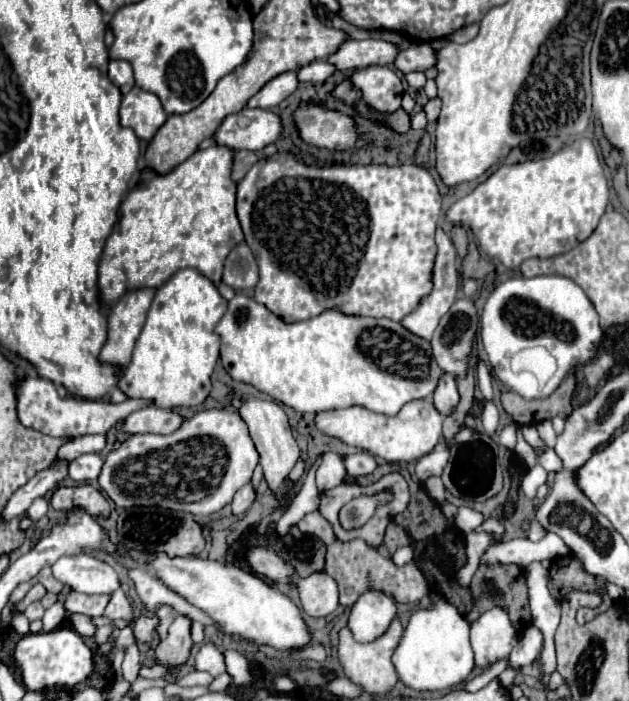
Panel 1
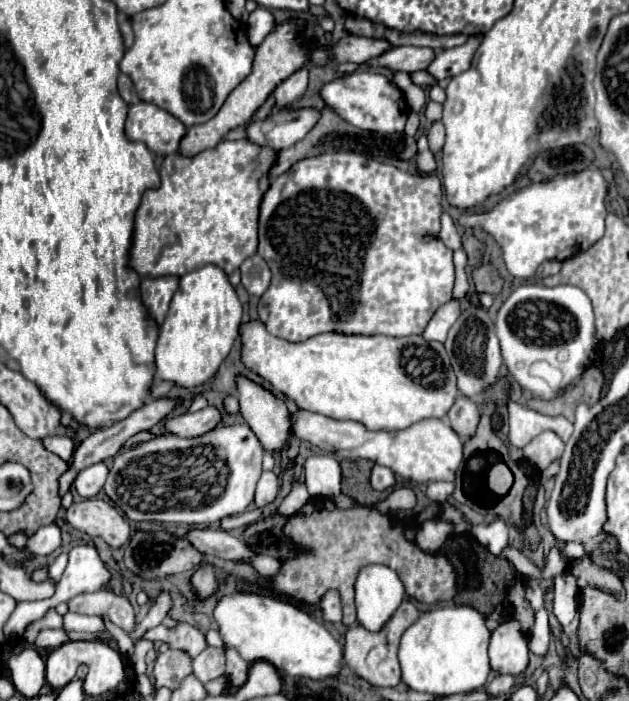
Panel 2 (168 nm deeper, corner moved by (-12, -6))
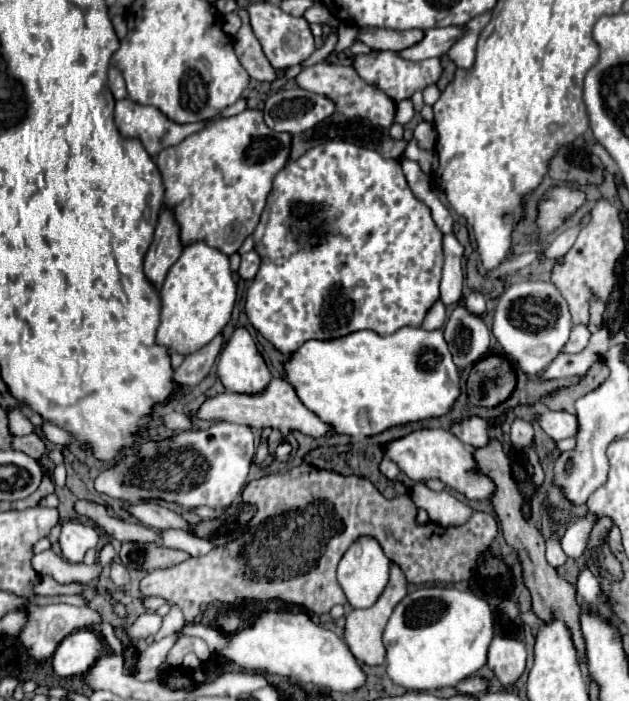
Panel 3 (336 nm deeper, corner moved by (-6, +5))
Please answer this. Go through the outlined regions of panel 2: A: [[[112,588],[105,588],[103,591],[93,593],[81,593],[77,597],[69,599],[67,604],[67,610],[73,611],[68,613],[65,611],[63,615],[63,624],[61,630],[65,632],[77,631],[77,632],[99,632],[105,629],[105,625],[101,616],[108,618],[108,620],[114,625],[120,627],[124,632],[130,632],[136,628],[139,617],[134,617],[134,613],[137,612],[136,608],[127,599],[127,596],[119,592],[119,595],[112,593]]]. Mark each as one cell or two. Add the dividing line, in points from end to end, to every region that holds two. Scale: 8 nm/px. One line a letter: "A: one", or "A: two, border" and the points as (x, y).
A: two, border (73, 613), (78, 612), (100, 616)

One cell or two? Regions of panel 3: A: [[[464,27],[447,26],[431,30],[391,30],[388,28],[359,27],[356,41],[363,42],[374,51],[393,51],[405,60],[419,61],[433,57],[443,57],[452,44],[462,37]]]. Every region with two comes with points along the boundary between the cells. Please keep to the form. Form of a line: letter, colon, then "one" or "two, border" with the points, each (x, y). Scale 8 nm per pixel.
A: two, border (425, 31), (415, 43), (397, 52)

